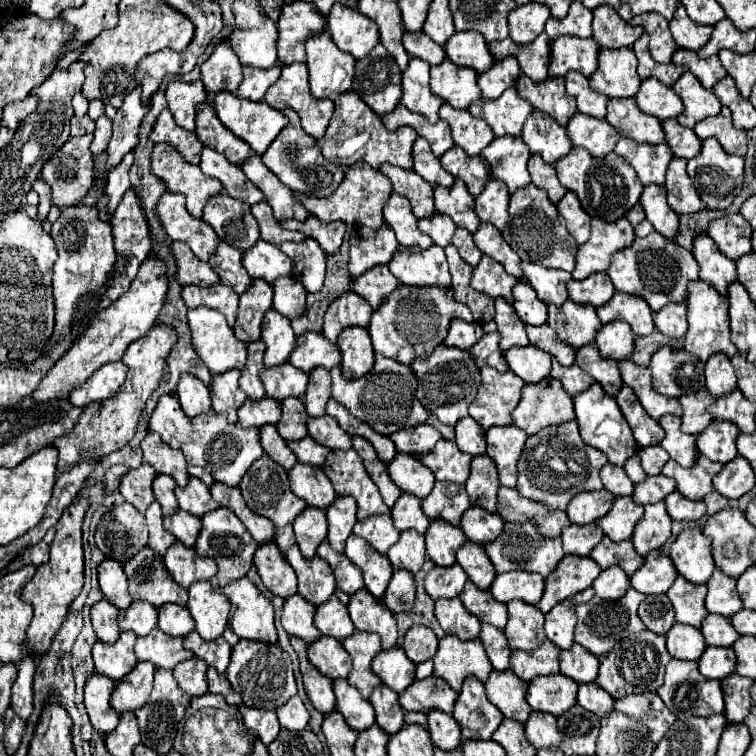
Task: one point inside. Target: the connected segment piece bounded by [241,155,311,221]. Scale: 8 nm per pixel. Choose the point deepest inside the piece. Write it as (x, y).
(283, 202)

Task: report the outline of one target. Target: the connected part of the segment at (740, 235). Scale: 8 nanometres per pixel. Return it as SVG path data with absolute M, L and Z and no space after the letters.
M739 213L715 219L707 231L707 235L717 243L717 247L733 261L753 251L751 233L751 225Z

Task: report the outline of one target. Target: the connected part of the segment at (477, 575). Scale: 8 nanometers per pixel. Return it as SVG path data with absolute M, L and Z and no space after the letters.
M465 541L465 545L457 551L457 563L479 589L485 591L491 587L495 579L495 569L481 545Z

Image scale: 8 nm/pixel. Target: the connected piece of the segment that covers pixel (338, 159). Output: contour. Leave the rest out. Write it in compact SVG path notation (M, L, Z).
M349 91L335 99L335 113L321 141L321 149L325 159L329 159L331 163L339 163L341 167L351 167L357 161L365 161L373 169L379 169L379 165L383 163L391 163L401 169L413 169L411 147L415 139L417 139L417 133L411 127L399 127L399 131L387 131L381 117L375 115L359 99L357 93Z

